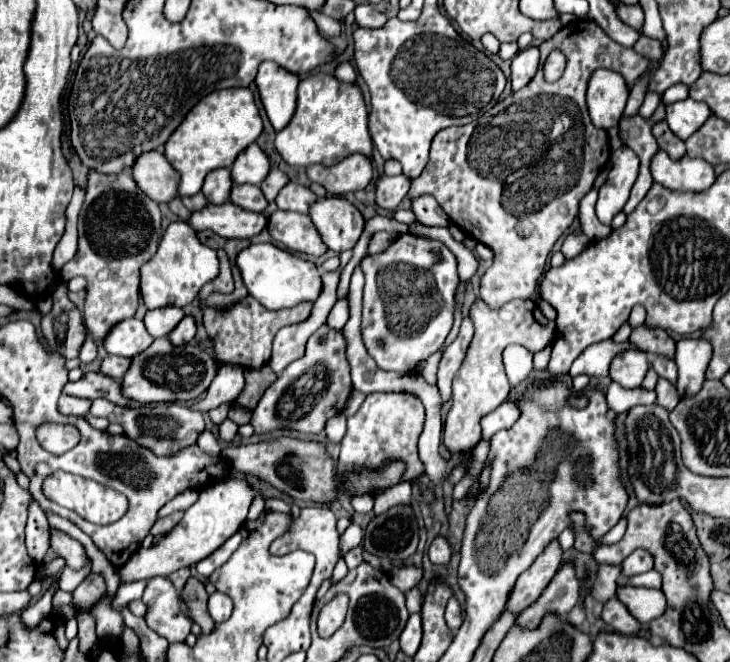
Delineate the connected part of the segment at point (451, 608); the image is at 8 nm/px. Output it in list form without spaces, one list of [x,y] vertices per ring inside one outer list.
[[[452,596],[448,600],[448,606],[446,606],[446,624],[450,626],[452,632],[456,632],[460,628],[460,624],[462,624],[462,606],[460,606],[456,596]]]

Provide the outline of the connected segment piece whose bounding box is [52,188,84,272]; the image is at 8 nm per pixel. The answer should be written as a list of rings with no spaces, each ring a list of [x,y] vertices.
[[[76,188],[74,190],[74,196],[66,208],[66,230],[54,250],[54,256],[52,256],[52,264],[54,264],[54,270],[58,272],[74,254],[76,254],[76,246],[78,246],[78,232],[76,232],[76,218],[78,218],[78,210],[82,206],[82,198],[84,198],[84,190],[82,188]]]

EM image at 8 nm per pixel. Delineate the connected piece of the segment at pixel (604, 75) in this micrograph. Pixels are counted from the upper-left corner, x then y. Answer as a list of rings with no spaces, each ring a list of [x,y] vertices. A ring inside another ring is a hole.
[[[608,68],[594,70],[588,80],[586,100],[590,120],[596,128],[608,130],[612,126],[618,126],[618,120],[628,100],[628,86],[622,74]]]

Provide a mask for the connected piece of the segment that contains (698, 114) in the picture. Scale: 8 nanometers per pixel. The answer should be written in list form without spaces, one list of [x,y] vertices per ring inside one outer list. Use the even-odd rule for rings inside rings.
[[[692,98],[666,104],[666,122],[670,130],[682,140],[694,134],[694,130],[698,130],[698,126],[702,126],[710,114],[712,112],[704,102],[696,102]]]

